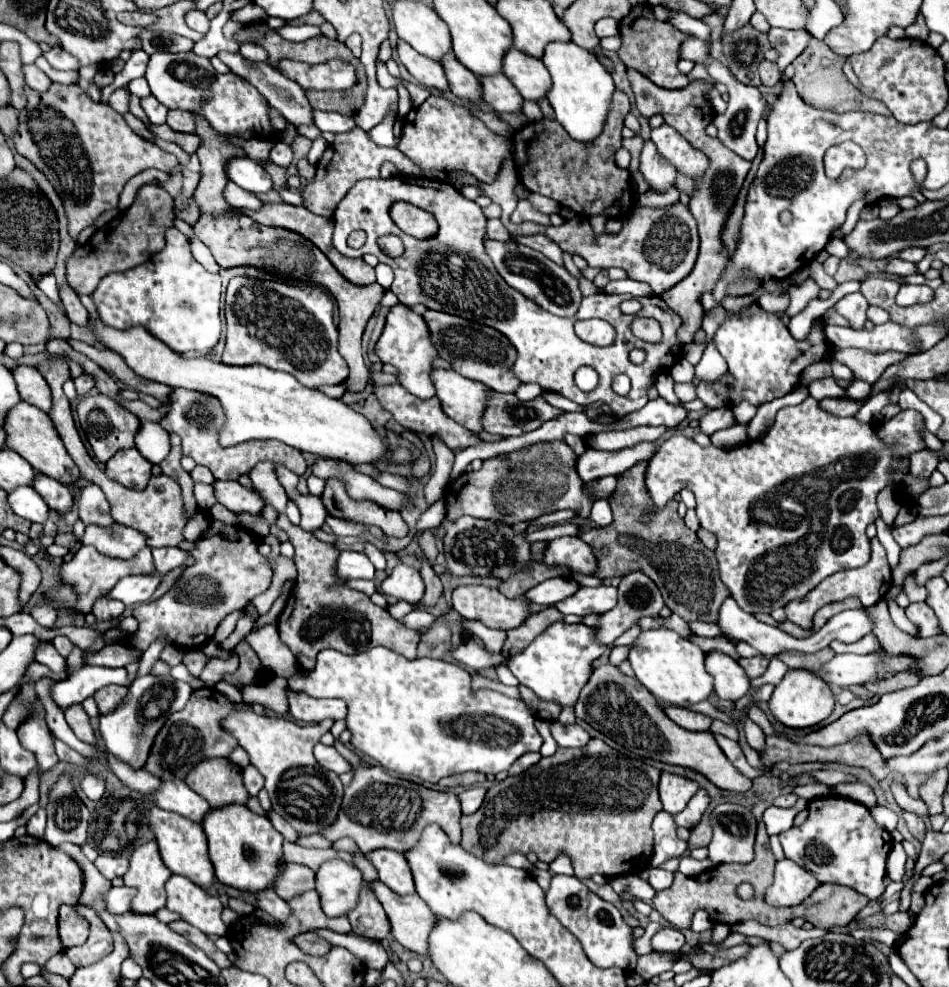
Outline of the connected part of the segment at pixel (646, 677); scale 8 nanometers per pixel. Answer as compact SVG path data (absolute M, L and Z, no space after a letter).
M650 629L638 635L628 655L636 679L660 701L670 705L688 707L708 699L714 693L714 679L704 665L706 653L690 643L688 639L676 635L670 629Z

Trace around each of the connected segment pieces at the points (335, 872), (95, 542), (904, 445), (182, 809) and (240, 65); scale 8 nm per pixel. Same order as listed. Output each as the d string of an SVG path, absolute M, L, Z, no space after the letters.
M340 859L322 863L316 871L316 891L328 917L348 915L358 905L362 885L362 873Z
M124 525L86 527L82 545L92 545L108 557L128 559L146 547L146 537L140 531Z
M904 409L880 425L880 437L888 445L892 445L896 453L908 455L924 447L924 437L922 437L924 429L926 421L922 413L918 413L916 409Z
M174 779L172 783L162 781L160 789L152 797L158 807L174 811L196 823L202 823L204 815L210 811L210 803L204 801L204 797L194 793L184 781L178 779Z
M220 51L218 53L218 59L224 61L232 73L244 77L248 83L252 83L266 99L268 103L280 111L280 115L290 121L294 127L300 127L300 125L314 125L314 109L306 97L304 91L300 91L300 87L296 87L296 83L292 83L290 79L284 79L284 75L280 75L274 67L270 67L268 63L250 63L248 59L242 57L242 53L228 53L228 51Z

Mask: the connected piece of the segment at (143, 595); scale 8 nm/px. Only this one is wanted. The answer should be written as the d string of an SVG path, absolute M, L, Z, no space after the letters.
M136 575L136 577L120 579L120 583L116 583L116 587L106 597L118 599L124 605L140 605L152 597L158 583L160 583L158 575L152 575L152 577Z

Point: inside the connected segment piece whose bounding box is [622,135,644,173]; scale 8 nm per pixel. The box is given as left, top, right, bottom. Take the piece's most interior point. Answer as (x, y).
(634, 144)

